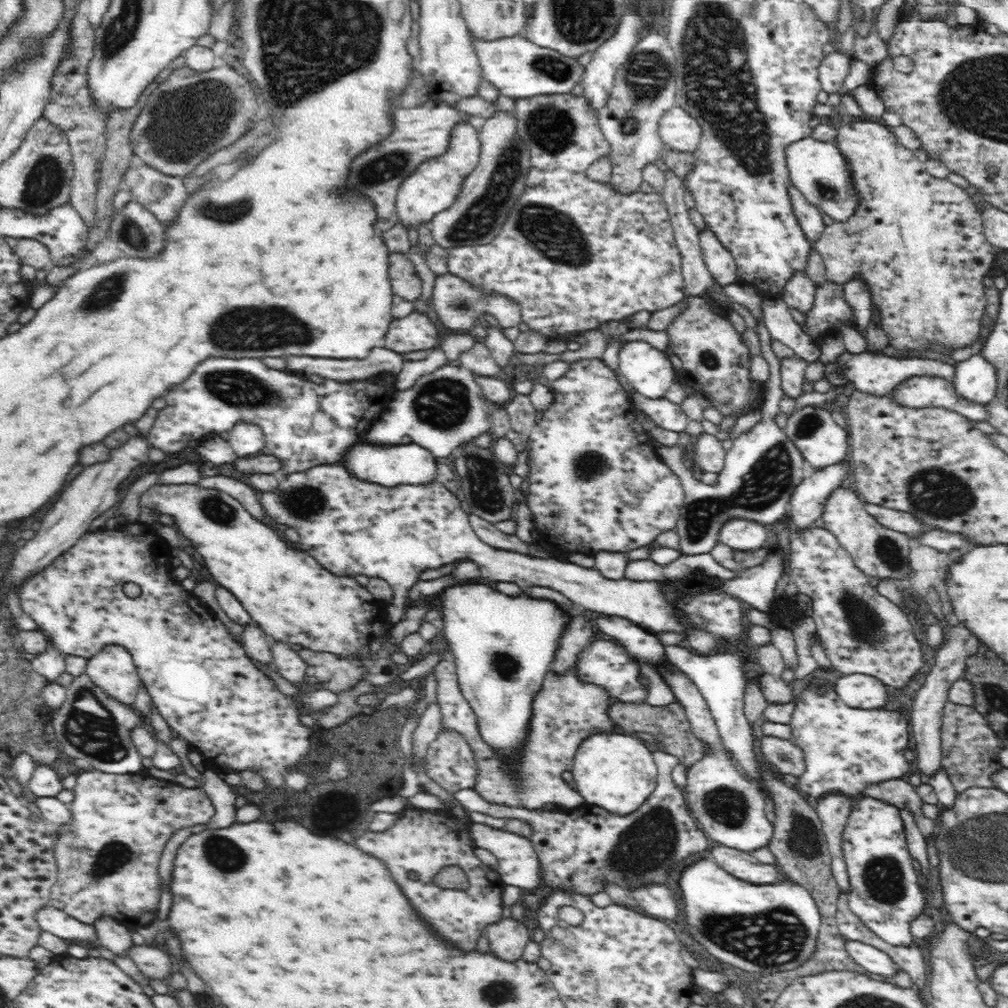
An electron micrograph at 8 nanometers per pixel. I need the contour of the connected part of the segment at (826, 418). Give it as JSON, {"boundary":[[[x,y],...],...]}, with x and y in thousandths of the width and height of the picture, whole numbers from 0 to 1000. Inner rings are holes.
{"boundary":[[[800,403],[793,408],[788,408],[778,428],[788,441],[796,447],[798,455],[811,466],[840,456],[841,428],[829,420],[825,410],[820,406],[815,406],[815,403]]]}

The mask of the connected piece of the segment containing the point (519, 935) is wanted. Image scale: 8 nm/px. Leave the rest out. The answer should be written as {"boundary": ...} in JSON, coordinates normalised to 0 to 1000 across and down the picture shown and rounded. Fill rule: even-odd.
{"boundary":[[[499,911],[492,917],[486,917],[481,929],[488,946],[500,953],[518,951],[522,937],[528,933],[520,916]]]}

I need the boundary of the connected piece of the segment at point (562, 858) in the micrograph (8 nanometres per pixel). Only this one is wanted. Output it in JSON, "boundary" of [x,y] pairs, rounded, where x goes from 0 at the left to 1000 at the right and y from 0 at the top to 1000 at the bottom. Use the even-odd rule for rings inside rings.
{"boundary":[[[649,743],[652,759],[652,778],[647,789],[631,804],[621,810],[605,808],[589,798],[581,797],[573,803],[532,806],[482,797],[470,782],[448,786],[448,792],[458,801],[494,812],[518,813],[528,820],[530,842],[536,850],[537,862],[546,879],[558,879],[568,887],[590,887],[597,883],[597,871],[612,878],[625,879],[655,877],[667,857],[696,845],[702,839],[699,825],[686,810],[678,783],[669,777],[667,767],[676,759],[671,750]]]}

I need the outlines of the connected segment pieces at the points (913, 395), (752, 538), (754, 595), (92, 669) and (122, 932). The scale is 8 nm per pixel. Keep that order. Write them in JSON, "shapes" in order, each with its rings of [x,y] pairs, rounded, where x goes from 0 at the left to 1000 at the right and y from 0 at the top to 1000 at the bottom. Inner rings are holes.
{"shapes":[[[[912,371],[897,376],[886,386],[888,398],[895,405],[935,405],[952,410],[962,417],[978,417],[978,403],[964,402],[948,392],[942,376],[933,372]]],[[[738,513],[722,515],[715,523],[712,537],[728,546],[748,546],[761,542],[758,519]]],[[[762,544],[764,548],[756,560],[734,564],[728,573],[720,574],[716,579],[716,585],[756,607],[763,602],[770,587],[772,573],[776,571],[774,546]]],[[[111,638],[86,655],[85,668],[113,692],[131,700],[141,681],[135,658],[123,641]]],[[[104,908],[93,915],[97,935],[101,941],[108,948],[129,949],[129,942],[133,940],[131,926],[121,916]]]]}

